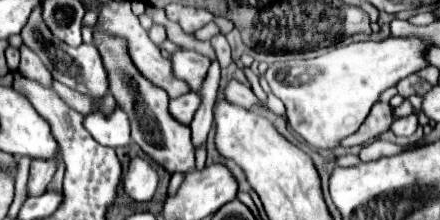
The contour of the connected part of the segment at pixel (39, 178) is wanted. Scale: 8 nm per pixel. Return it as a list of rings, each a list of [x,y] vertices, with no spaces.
[[[33,160],[31,170],[29,170],[29,196],[39,196],[43,190],[47,190],[47,184],[51,182],[53,174],[57,170],[57,162],[39,162]]]

